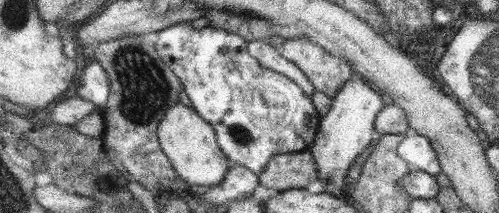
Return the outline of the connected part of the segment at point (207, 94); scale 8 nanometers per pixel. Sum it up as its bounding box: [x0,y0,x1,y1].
[156,23,322,175]

